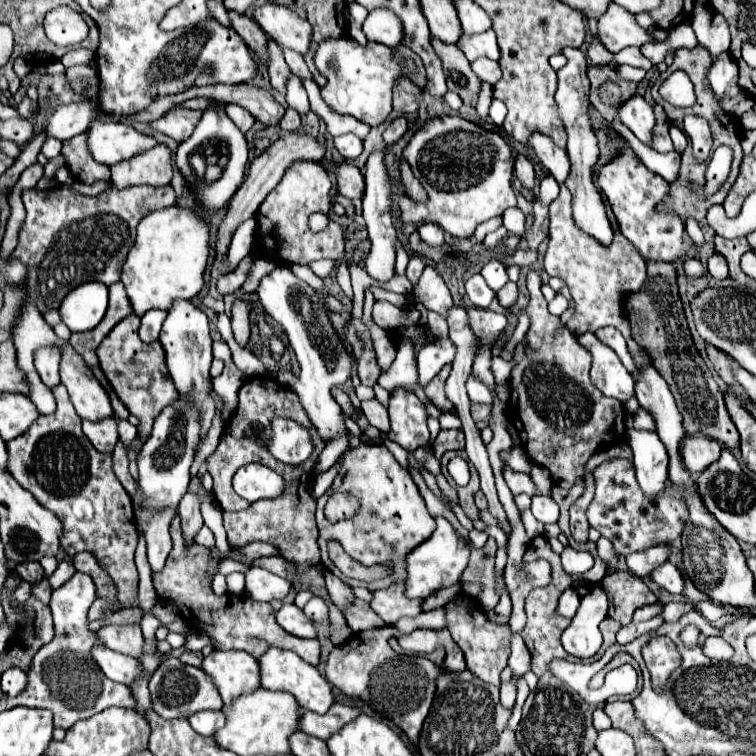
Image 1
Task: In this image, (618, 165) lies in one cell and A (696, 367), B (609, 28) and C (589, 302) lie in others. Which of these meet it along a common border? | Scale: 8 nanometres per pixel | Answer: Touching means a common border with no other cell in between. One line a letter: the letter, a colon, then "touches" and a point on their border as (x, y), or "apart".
A: touches (659, 261)
B: apart
C: touches (634, 247)

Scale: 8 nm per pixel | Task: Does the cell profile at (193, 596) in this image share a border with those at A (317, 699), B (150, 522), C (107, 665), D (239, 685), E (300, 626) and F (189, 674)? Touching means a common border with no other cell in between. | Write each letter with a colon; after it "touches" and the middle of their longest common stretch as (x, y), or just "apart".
A: touches (291, 651)
B: touches (171, 546)
C: apart
D: touches (238, 650)
E: touches (290, 633)
F: apart

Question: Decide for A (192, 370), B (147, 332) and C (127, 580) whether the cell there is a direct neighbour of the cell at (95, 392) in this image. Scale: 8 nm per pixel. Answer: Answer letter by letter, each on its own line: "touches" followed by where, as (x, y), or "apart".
A: apart
B: apart
C: touches (70, 400)

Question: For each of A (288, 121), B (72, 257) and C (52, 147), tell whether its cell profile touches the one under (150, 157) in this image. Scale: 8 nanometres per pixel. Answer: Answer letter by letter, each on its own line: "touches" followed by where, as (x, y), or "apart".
A: apart
B: touches (139, 184)
C: apart

